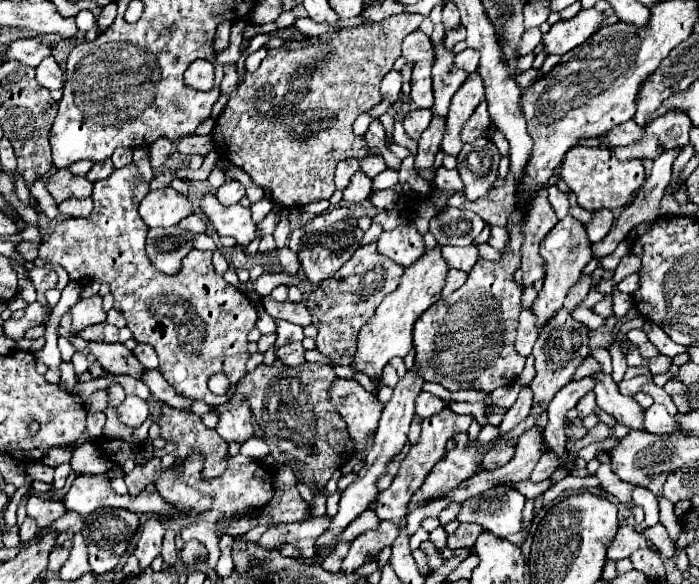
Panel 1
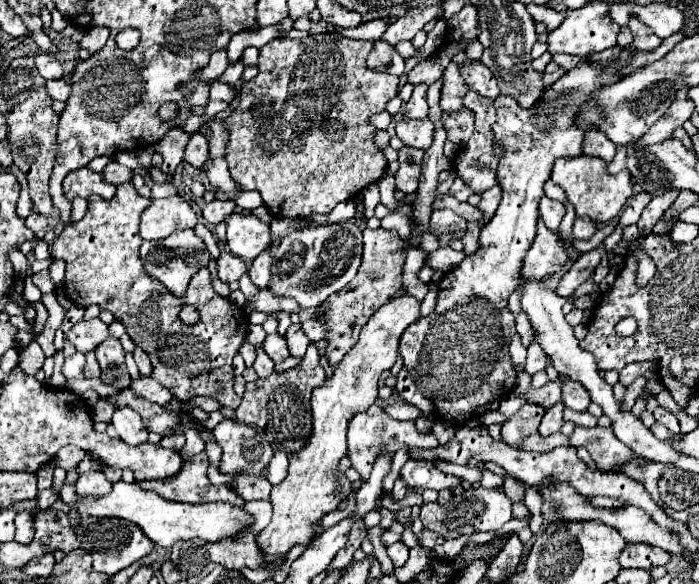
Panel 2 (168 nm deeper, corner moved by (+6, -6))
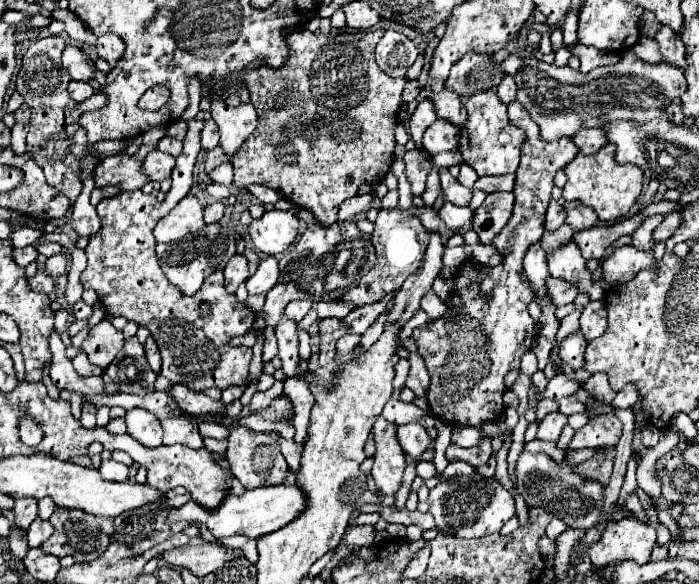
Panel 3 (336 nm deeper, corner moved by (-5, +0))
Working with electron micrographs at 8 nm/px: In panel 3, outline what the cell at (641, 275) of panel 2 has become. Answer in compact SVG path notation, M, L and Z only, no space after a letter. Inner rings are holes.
M620 247L616 249L608 259L602 263L602 275L606 283L620 285L636 277L638 271L654 267L654 255L652 251L640 251L636 247Z

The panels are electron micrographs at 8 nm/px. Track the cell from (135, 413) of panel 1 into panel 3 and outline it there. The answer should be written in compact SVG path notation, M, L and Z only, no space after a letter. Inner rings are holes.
M130 409L126 413L128 435L140 441L146 447L160 447L162 445L162 427L160 421L146 409Z

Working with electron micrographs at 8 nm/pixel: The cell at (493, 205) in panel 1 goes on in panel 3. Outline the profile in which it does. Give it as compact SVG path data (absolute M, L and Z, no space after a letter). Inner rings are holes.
M440 169L440 179L442 179L442 191L444 191L444 199L446 199L446 201L450 201L452 205L460 205L460 207L468 205L470 195L472 195L472 191L470 191L468 187L460 185L460 183L448 173L448 169Z

